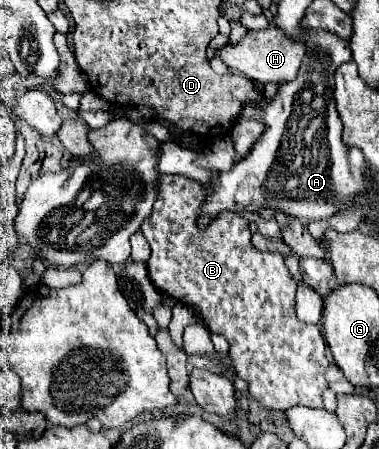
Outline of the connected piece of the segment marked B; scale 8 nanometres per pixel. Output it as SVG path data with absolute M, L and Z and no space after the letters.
M162 174L160 176L160 182L158 182L158 198L154 202L154 208L152 208L152 214L150 218L144 220L142 224L142 234L144 238L150 242L150 248L152 248L152 256L148 260L148 274L150 274L150 280L154 282L154 286L158 290L162 290L164 294L176 298L178 302L184 302L188 304L190 308L194 308L206 322L208 330L210 332L218 332L222 336L228 338L230 342L230 358L232 358L232 364L236 368L236 374L240 378L244 378L248 382L248 390L250 394L266 408L266 410L288 410L292 406L308 406L308 408L322 408L322 392L328 388L328 382L324 378L324 372L326 372L326 366L330 364L330 354L326 352L326 342L324 342L324 336L322 336L322 330L316 326L316 324L304 324L296 318L294 314L294 298L296 298L296 282L294 278L290 276L286 264L284 264L284 256L278 254L278 252L260 252L252 246L250 242L250 228L248 228L248 222L234 214L234 212L222 212L206 230L198 230L196 228L196 216L200 214L200 208L204 204L204 186L202 184L196 184L194 180L188 180L186 176L172 176L172 174Z

